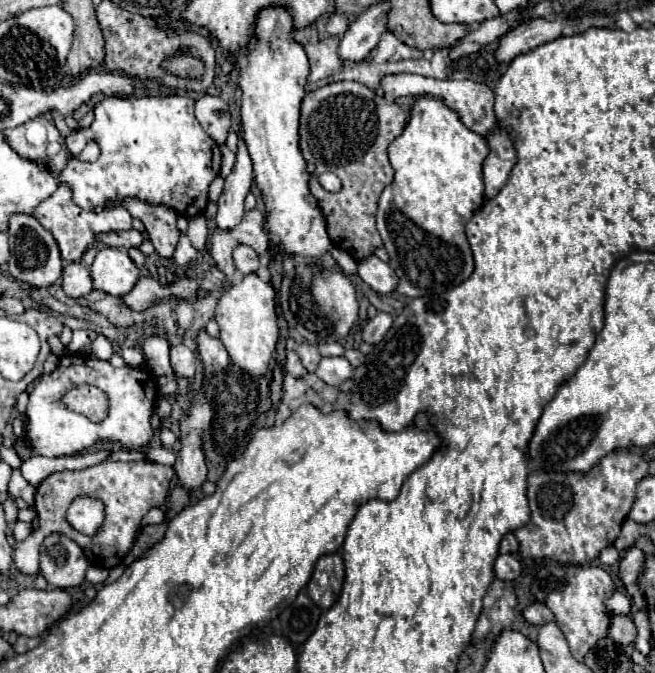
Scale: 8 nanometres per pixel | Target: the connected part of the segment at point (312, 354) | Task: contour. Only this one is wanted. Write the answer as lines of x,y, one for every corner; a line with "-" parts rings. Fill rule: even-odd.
300,343
300,345
296,347
296,353
298,353
302,365
304,365
310,373
316,371
316,367
318,367
318,363
320,363
320,357
322,357
322,355
318,353
318,347
316,347
316,345

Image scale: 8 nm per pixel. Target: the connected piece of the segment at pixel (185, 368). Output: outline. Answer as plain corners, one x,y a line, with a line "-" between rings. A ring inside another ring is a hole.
174,345
170,349
170,361
172,361
172,367
178,375
190,379
196,371
196,353
192,353
186,345

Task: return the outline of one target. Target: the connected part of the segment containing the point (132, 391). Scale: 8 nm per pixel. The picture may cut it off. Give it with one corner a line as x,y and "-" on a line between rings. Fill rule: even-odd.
62,355
58,361
58,367
52,373
42,373
34,389
30,393
28,401
28,427
26,437
30,441
34,455
46,455
46,457
62,457
62,455
76,455
76,451
82,451
86,447
92,447
98,441
120,441
132,451
142,449
152,441
152,413
154,413
154,399
156,399
156,385
154,377
146,369
136,369
130,365
124,367
112,367
108,361
90,359
84,355
-
92,383
98,389
102,389
108,395
108,415
104,421
94,423
88,417
70,411
62,397
70,389

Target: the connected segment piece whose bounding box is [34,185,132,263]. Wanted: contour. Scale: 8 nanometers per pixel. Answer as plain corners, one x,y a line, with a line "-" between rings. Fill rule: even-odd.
60,185
56,193
52,193
48,199
44,199
36,211
34,217
48,229
52,231
54,239
58,241
60,247
60,255
66,263
72,261
80,261
82,253
88,249
88,245
94,243
96,233
108,233
108,231
126,231
132,229
132,215
124,209
124,207
116,207
116,209
102,209
100,213
94,211
84,211
78,205
74,205
72,201
72,191
66,185

